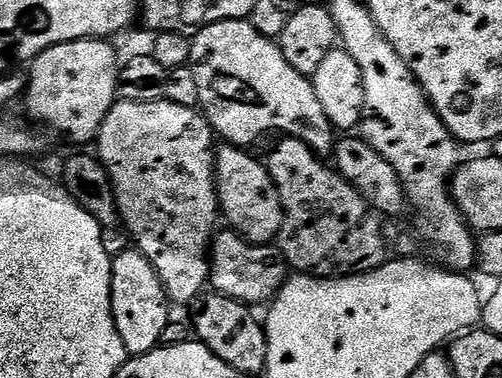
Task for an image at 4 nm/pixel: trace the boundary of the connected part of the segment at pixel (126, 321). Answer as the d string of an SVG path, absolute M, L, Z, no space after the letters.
M138 250L130 251L116 255L111 261L111 309L117 334L121 334L121 342L125 342L128 357L134 358L144 356L164 343L169 301L161 278L157 270L153 270L149 258Z

